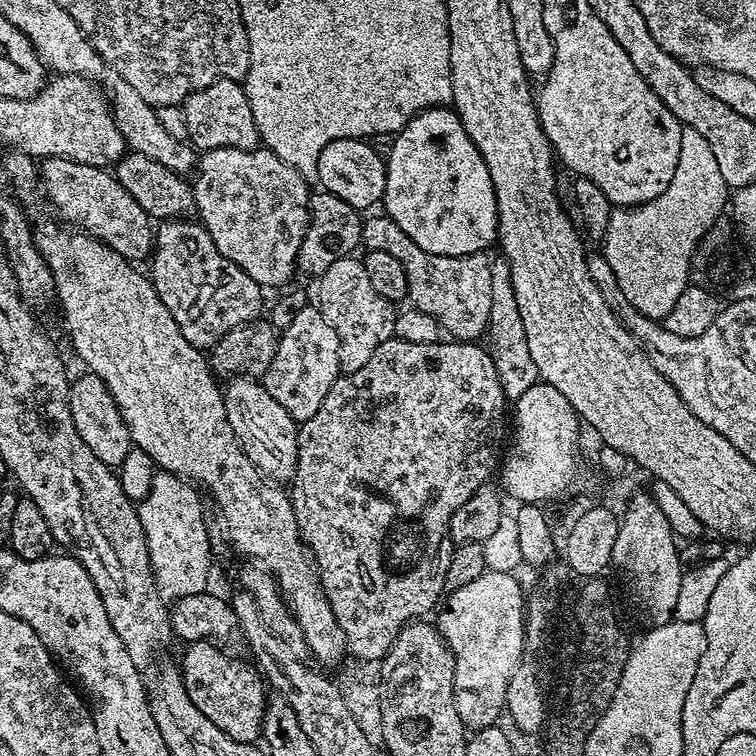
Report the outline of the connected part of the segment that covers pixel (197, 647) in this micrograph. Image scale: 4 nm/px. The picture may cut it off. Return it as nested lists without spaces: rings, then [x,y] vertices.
[[[205,640],[189,643],[185,648],[188,649],[178,660],[178,667],[190,702],[194,702],[194,706],[198,706],[198,710],[202,710],[222,734],[238,742],[257,743],[264,731],[266,703],[266,684],[261,673],[247,659],[228,656]]]

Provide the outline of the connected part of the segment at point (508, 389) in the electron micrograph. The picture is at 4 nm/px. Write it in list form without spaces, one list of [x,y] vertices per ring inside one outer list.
[[[503,258],[492,260],[492,305],[486,331],[486,347],[492,354],[498,378],[502,382],[502,390],[509,401],[515,402],[540,380],[538,366],[534,366],[534,358],[530,358],[530,346],[526,346],[526,330],[522,326],[522,314],[518,314],[510,266]]]

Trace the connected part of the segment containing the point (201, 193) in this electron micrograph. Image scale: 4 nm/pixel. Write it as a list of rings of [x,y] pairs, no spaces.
[[[257,146],[250,150],[211,148],[209,152],[203,153],[203,155],[199,157],[194,169],[194,177],[195,176],[196,180],[193,179],[191,181],[192,193],[196,199],[194,212],[198,217],[199,223],[203,224],[205,230],[210,234],[214,246],[218,246],[218,254],[222,254],[222,258],[230,258],[230,262],[234,262],[234,266],[238,266],[246,274],[250,274],[250,278],[254,278],[254,282],[263,286],[265,289],[276,288],[279,284],[286,283],[292,275],[297,275],[296,259],[298,258],[298,250],[302,246],[302,238],[308,229],[308,201],[310,199],[309,181],[305,180],[298,170],[294,170],[289,166],[287,160],[278,158],[269,148],[263,146]]]

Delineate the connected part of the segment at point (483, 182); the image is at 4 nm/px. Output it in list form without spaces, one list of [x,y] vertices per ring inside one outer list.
[[[445,106],[420,112],[401,132],[395,133],[395,138],[394,150],[390,150],[386,158],[388,169],[382,208],[387,216],[398,222],[398,226],[402,226],[402,230],[406,230],[406,234],[410,234],[410,238],[430,254],[465,256],[484,252],[491,244],[493,247],[498,240],[494,182],[490,182],[490,170],[486,170],[478,146],[470,142],[470,134],[466,134],[455,111]]]

